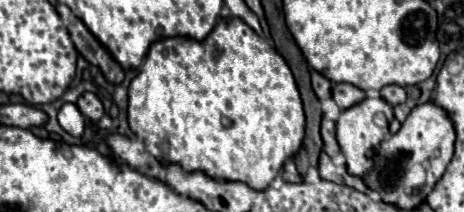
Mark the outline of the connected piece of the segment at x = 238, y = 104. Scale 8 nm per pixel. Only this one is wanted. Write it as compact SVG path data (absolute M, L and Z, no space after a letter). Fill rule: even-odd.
M222 17L204 41L174 37L152 43L128 97L130 129L148 147L156 147L154 155L162 167L174 163L184 171L204 171L212 179L240 179L262 191L302 147L304 111L294 75L284 57L238 17ZM216 49L222 49L218 61L212 59Z

